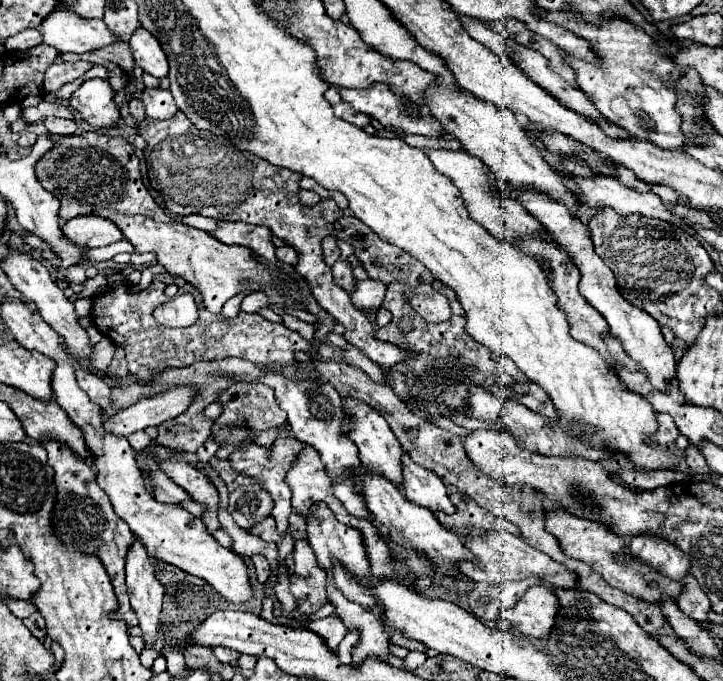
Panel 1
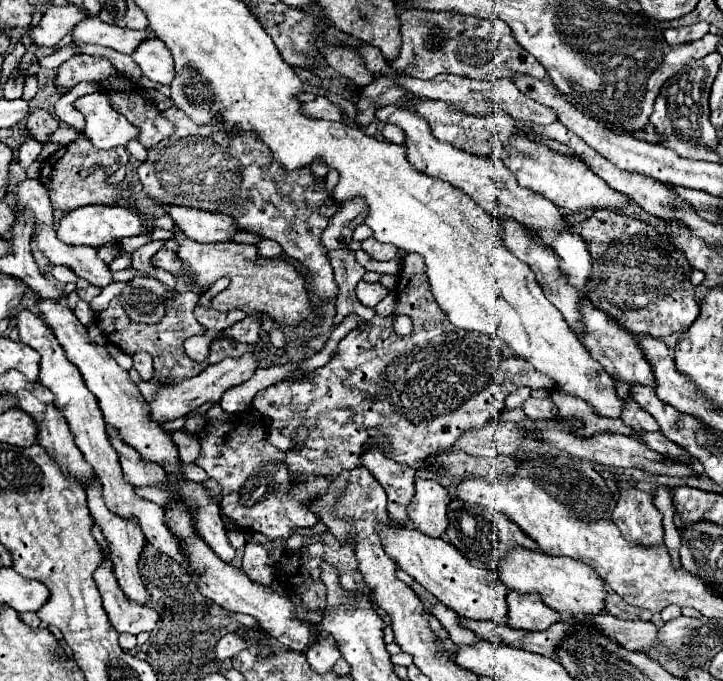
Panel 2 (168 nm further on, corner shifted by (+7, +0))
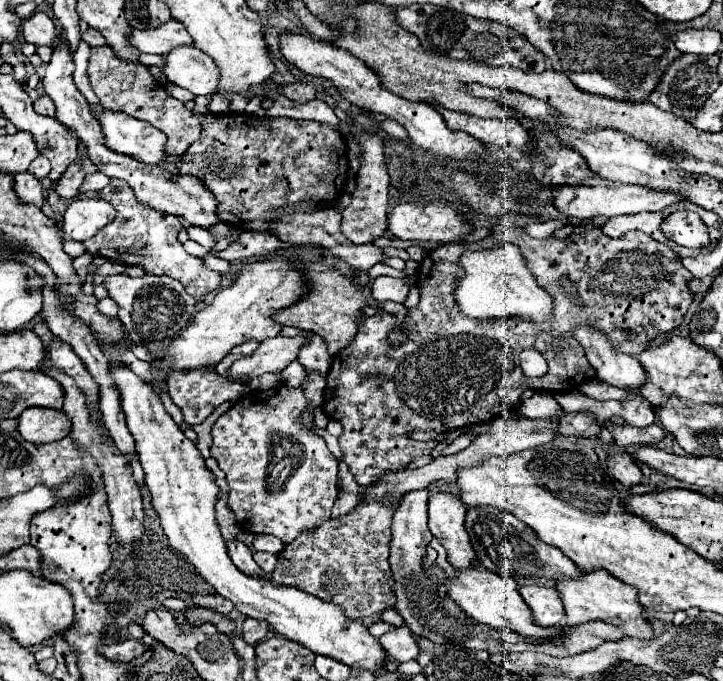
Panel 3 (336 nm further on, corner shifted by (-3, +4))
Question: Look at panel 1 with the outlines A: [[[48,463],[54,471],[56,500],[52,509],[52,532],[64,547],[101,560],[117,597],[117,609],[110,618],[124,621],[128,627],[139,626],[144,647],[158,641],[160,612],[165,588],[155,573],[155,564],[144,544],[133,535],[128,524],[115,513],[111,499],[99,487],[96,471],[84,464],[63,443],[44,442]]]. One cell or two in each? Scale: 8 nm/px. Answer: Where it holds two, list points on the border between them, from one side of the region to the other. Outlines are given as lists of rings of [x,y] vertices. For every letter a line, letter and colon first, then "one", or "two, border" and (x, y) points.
A: two, border (137, 539), (126, 552), (124, 572), (125, 589), (129, 605), (135, 614), (138, 625)

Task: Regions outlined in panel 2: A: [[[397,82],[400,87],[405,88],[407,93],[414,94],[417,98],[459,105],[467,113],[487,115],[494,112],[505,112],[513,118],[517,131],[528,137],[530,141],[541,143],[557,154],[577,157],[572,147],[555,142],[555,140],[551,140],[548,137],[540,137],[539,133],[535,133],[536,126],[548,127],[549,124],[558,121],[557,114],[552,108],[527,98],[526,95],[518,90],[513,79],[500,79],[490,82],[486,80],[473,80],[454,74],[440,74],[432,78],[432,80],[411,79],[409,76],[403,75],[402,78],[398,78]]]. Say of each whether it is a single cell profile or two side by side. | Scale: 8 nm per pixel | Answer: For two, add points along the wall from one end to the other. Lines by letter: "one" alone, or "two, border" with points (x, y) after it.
A: one

